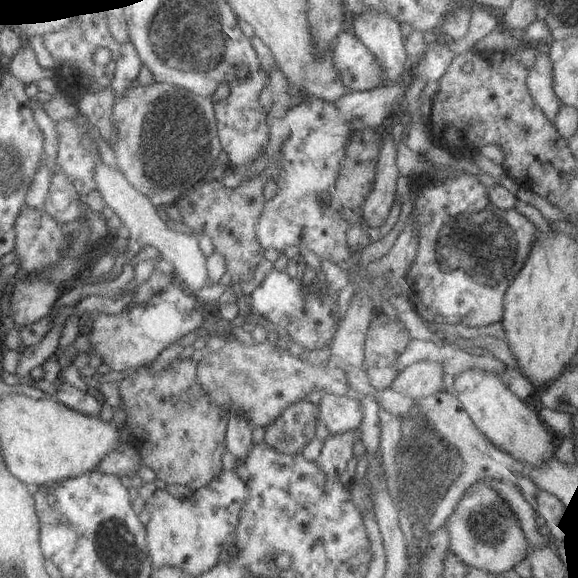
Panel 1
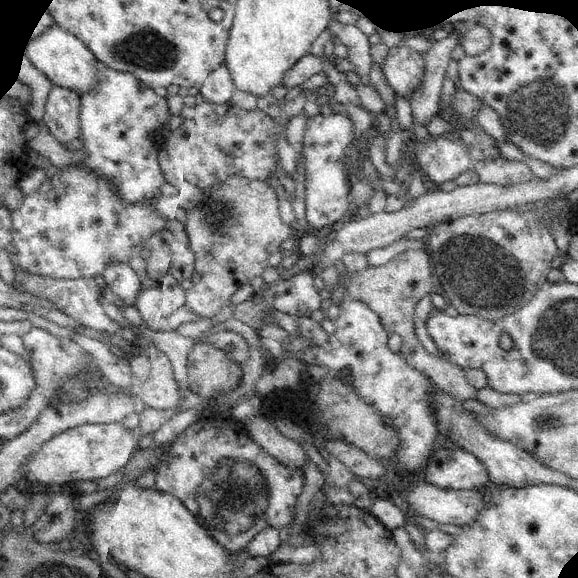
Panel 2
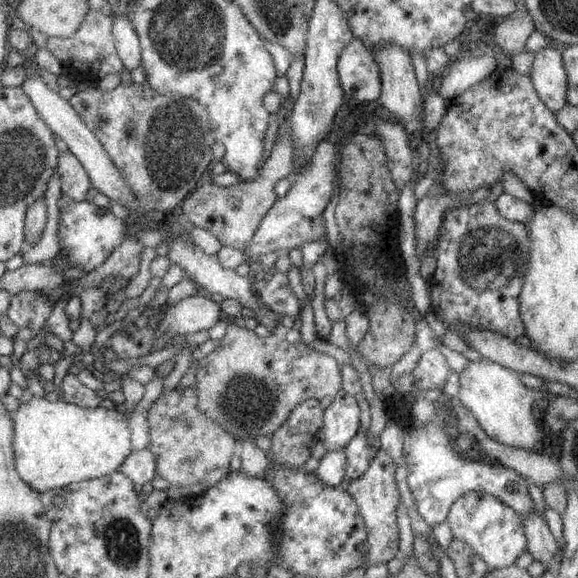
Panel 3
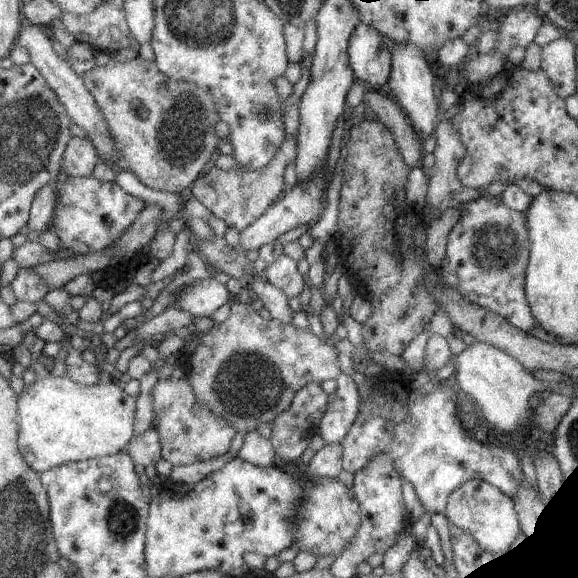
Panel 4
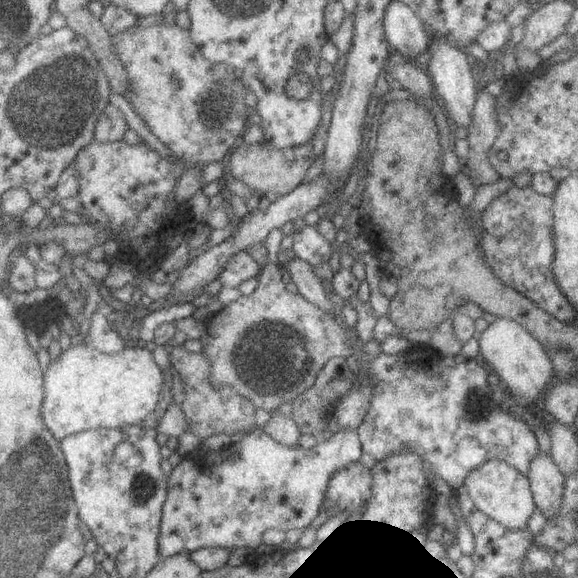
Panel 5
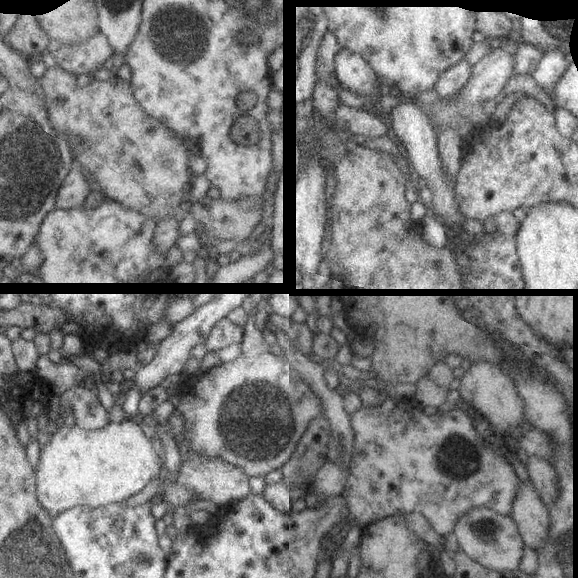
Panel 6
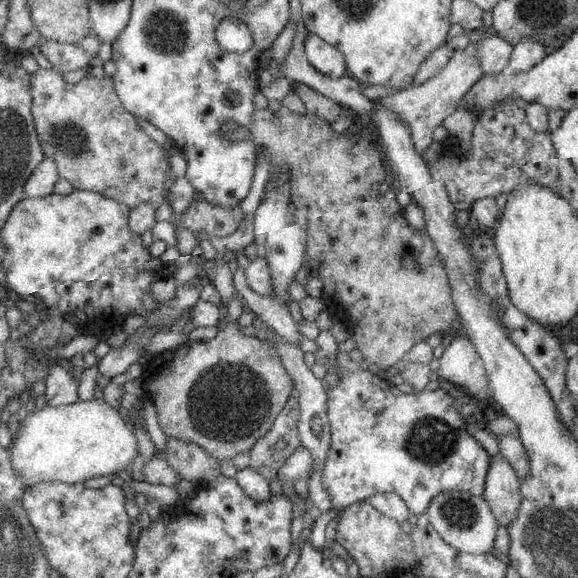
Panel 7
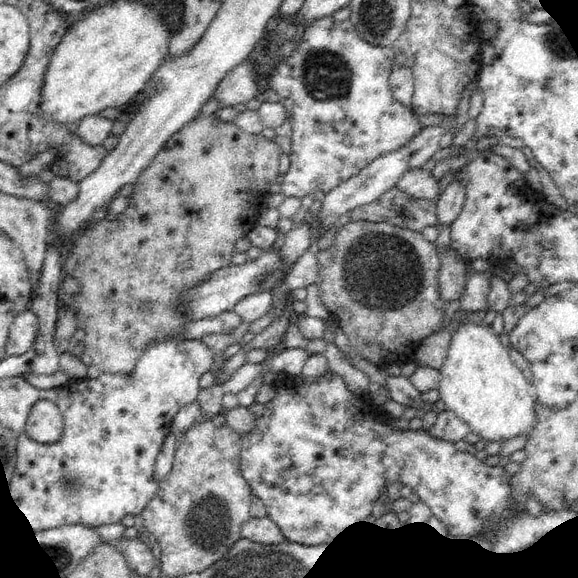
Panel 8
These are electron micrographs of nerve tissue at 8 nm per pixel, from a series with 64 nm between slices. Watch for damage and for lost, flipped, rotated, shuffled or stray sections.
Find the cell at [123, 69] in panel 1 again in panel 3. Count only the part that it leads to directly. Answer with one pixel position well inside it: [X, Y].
[127, 43]

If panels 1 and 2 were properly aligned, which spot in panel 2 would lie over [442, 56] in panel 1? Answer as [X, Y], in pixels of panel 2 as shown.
[419, 554]

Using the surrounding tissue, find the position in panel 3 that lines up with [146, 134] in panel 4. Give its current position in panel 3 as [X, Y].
[136, 154]

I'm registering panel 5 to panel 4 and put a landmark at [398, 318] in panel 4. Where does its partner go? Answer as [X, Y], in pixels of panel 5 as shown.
[425, 299]

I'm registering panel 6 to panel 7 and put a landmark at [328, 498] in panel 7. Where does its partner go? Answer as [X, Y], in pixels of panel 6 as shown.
[352, 517]

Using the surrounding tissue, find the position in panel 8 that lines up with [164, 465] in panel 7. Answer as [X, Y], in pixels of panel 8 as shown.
[467, 299]

